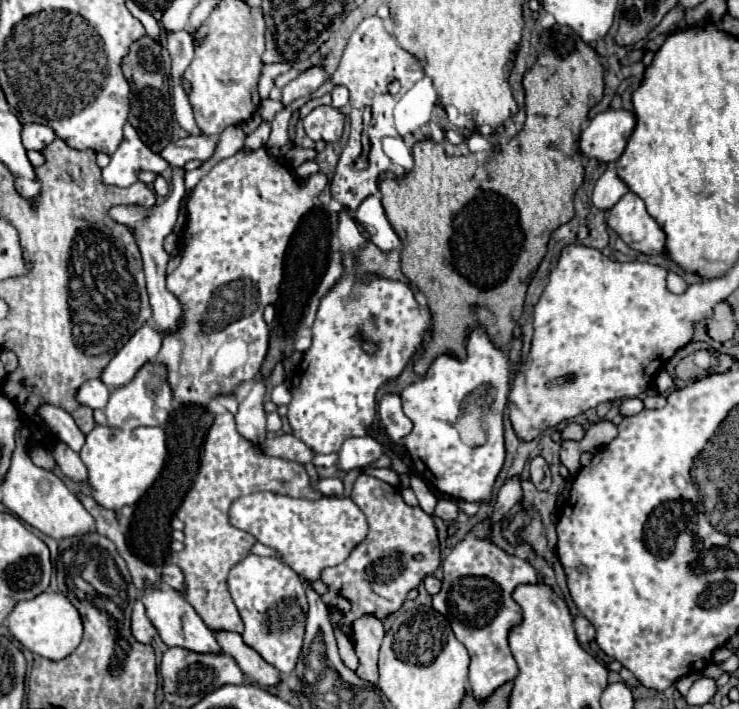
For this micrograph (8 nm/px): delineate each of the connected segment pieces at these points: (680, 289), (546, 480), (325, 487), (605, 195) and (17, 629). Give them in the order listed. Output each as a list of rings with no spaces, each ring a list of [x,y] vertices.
[[[669,272],[667,274],[667,288],[673,290],[675,294],[683,294],[687,290],[687,282],[683,276],[679,276],[677,272]]]
[[[543,456],[531,458],[529,478],[531,478],[531,482],[535,484],[537,490],[549,490],[549,486],[551,486],[551,472],[549,472],[549,466],[547,466]]]
[[[319,478],[311,486],[315,490],[319,490],[321,494],[335,494],[335,496],[343,494],[343,482],[341,482],[341,478]]]
[[[609,166],[601,178],[597,180],[595,184],[595,190],[593,190],[593,204],[597,208],[611,208],[613,204],[617,204],[617,200],[627,194],[629,188],[627,184],[617,176],[615,168]]]
[[[41,592],[31,600],[21,600],[15,604],[13,612],[7,616],[9,632],[33,654],[49,660],[63,660],[69,656],[83,638],[83,624],[77,608],[61,592]]]

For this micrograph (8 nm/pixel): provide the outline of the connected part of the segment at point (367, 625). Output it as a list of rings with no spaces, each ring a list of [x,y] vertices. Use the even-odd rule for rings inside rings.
[[[363,614],[351,624],[353,648],[359,658],[355,674],[371,684],[377,684],[377,654],[383,636],[385,636],[383,622],[373,614]]]

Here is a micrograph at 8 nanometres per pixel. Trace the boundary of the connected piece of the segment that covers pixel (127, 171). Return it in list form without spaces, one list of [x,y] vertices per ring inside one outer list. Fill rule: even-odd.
[[[127,122],[123,128],[121,146],[111,156],[109,166],[103,168],[103,180],[113,186],[129,186],[137,182],[139,170],[161,174],[165,168],[169,168],[169,164],[143,144],[137,130]]]

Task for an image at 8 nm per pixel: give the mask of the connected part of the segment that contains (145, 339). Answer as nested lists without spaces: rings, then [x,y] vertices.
[[[143,324],[129,338],[129,342],[115,354],[115,358],[105,368],[101,380],[109,388],[113,388],[113,386],[117,388],[117,386],[127,384],[129,380],[133,380],[133,376],[137,374],[137,368],[141,368],[141,364],[149,362],[151,358],[155,358],[159,354],[163,338],[165,338],[165,334],[161,330],[157,330],[151,324]]]

